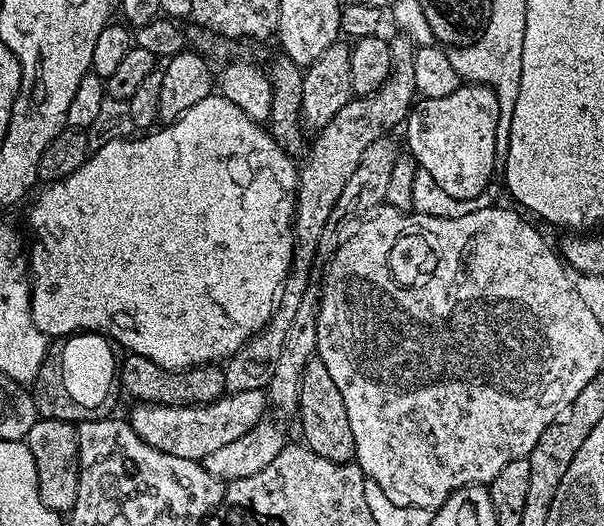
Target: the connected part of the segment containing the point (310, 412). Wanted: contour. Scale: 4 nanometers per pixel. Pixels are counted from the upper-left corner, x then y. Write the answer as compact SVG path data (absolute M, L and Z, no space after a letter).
M317 357L310 359L301 373L298 423L303 430L302 442L313 453L317 453L317 457L325 457L325 461L334 463L350 463L354 460L353 429L349 429L349 413L345 413L345 401L329 369L325 369L325 361Z

